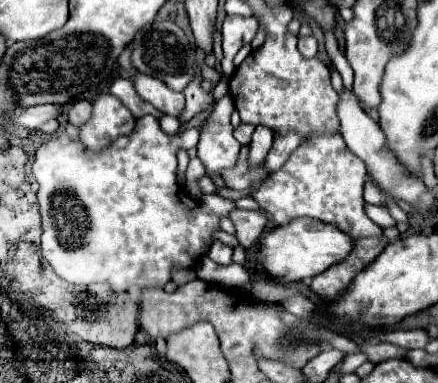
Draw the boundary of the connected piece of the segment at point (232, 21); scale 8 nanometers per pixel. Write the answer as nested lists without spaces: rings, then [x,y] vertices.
[[[226,16],[222,24],[222,50],[224,58],[221,67],[225,75],[231,76],[234,73],[233,64],[236,52],[254,40],[258,32],[258,20],[254,16],[242,18],[242,16]]]

